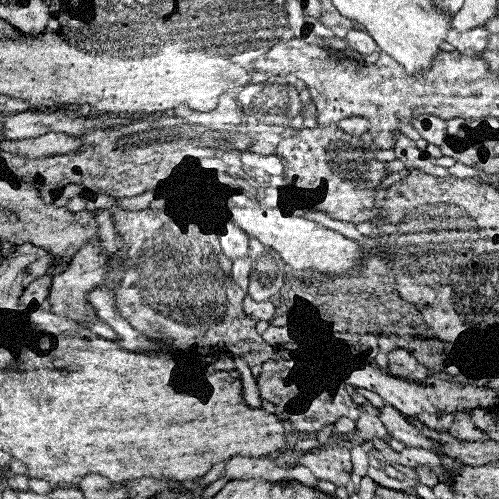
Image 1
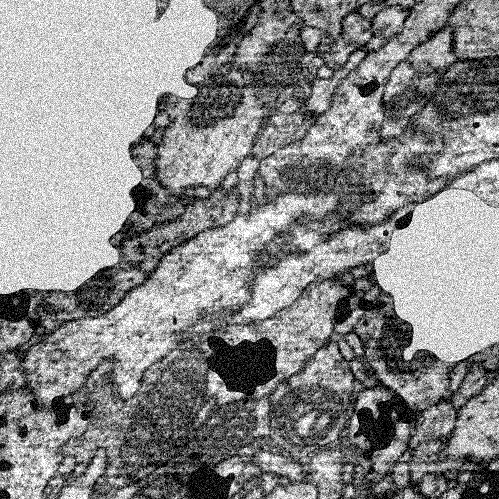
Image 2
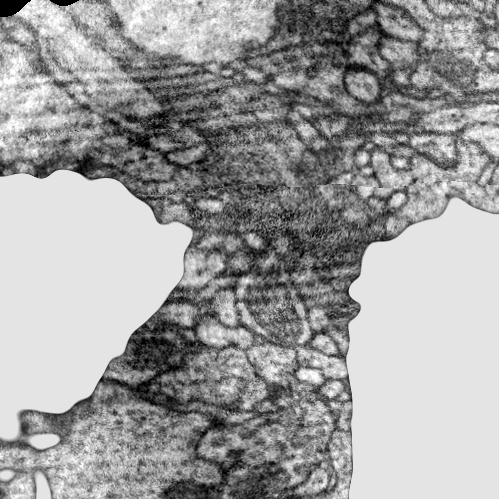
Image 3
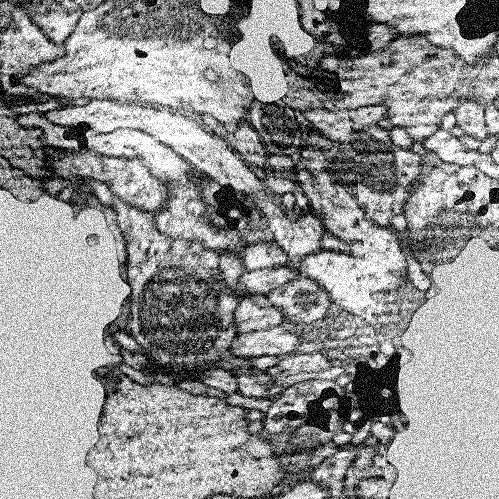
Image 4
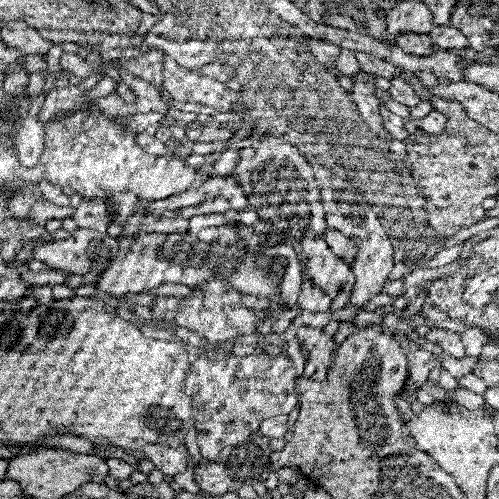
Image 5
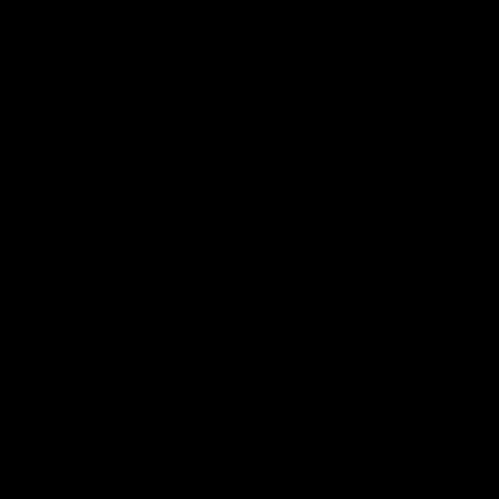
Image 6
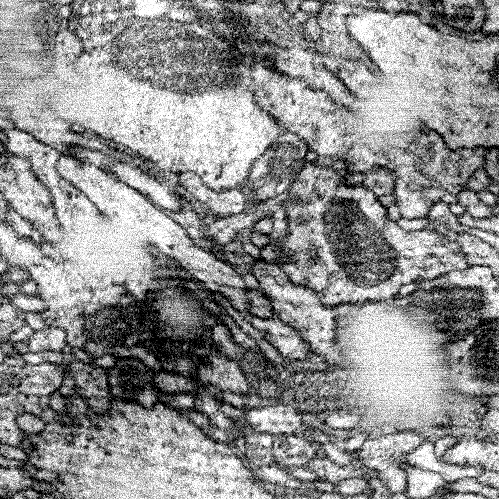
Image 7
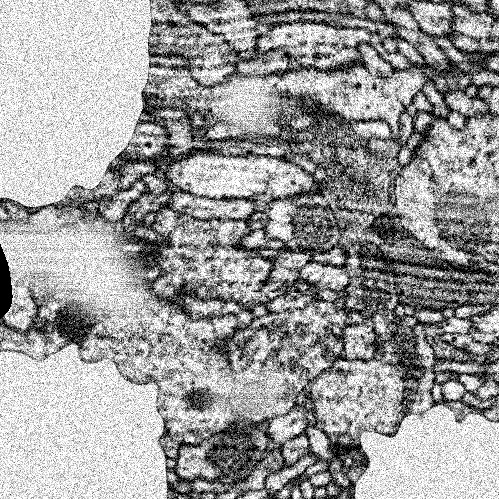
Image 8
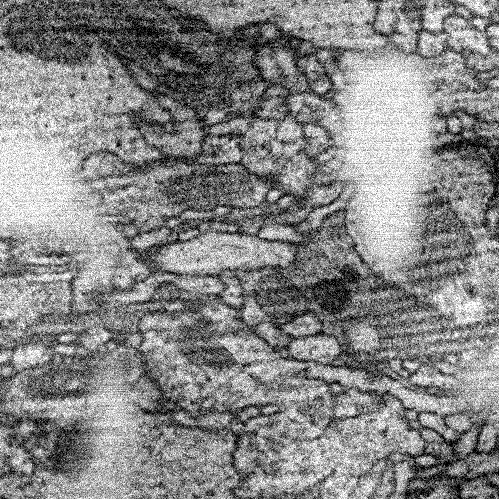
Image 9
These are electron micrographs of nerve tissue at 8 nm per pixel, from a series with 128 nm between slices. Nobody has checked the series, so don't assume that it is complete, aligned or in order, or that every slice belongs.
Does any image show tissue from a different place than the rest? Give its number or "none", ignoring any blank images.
2

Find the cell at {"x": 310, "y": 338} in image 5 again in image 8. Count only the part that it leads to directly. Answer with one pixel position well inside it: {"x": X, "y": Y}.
{"x": 360, "y": 343}

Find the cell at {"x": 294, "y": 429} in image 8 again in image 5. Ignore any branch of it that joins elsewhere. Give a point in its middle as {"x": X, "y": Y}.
{"x": 278, "y": 426}

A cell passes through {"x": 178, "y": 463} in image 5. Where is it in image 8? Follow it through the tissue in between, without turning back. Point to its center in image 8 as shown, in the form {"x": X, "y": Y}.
{"x": 170, "y": 449}

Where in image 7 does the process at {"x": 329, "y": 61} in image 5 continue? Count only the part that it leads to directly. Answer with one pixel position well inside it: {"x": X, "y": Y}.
{"x": 382, "y": 182}

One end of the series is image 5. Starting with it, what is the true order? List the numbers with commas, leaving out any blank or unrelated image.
5, 3, 8, 9, 1, 4, 7

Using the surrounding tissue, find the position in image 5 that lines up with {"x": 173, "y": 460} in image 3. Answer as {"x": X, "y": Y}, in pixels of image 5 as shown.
{"x": 166, "y": 379}

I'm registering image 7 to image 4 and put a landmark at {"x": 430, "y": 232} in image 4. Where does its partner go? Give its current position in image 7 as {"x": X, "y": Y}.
{"x": 431, "y": 302}

